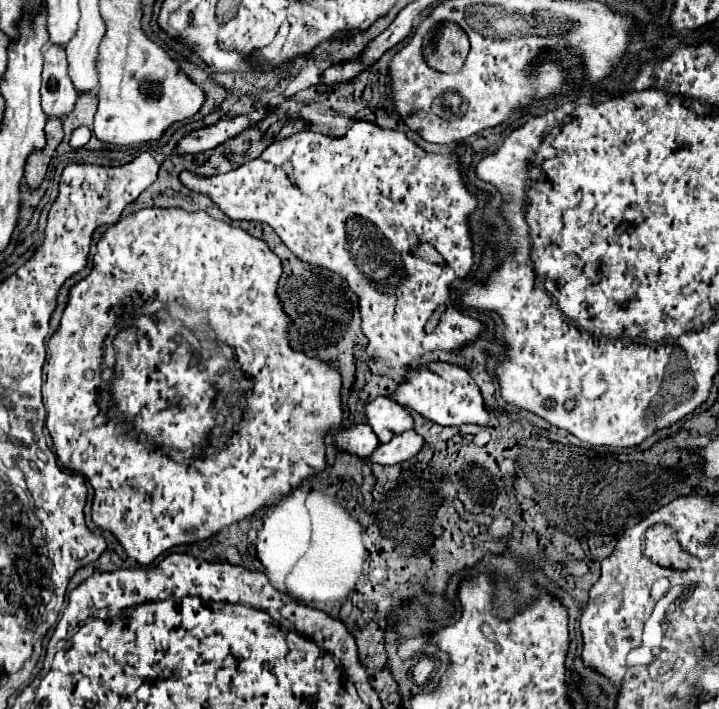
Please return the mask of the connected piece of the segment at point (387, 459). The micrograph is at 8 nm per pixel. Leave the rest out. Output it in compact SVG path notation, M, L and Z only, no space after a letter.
M408 430L404 434L396 434L396 438L392 438L390 442L386 444L380 444L372 456L368 456L370 462L374 464L398 464L398 462L404 462L404 460L410 460L414 454L420 452L424 440Z

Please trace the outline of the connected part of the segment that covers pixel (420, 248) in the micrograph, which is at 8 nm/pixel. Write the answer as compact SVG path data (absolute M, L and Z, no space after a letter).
M352 124L352 128L348 130L348 134L344 138L330 138L330 136L324 136L324 134L304 130L304 132L298 132L298 134L290 136L290 138L286 138L286 140L278 140L278 142L270 144L256 160L252 160L252 162L232 170L232 172L218 174L218 176L212 176L212 178L202 178L202 176L196 176L192 172L182 172L180 180L190 190L210 196L212 202L232 220L258 220L258 222L270 224L274 228L274 232L282 238L282 242L300 260L308 262L312 266L328 268L332 272L342 274L346 278L350 290L356 292L358 298L360 298L362 330L364 330L366 338L370 340L370 348L374 350L378 360L388 364L390 368L404 370L406 366L414 366L414 364L420 362L422 354L428 352L428 350L446 350L446 352L460 350L464 346L464 342L472 342L480 334L482 324L478 320L470 318L470 316L464 316L462 312L458 312L454 308L454 304L450 300L450 288L448 288L450 282L456 280L456 276L466 276L470 272L470 268L472 268L472 240L470 240L466 216L470 212L474 212L474 208L476 208L476 198L462 184L460 162L458 162L458 158L454 154L428 154L420 146L416 146L412 140L408 140L408 136L404 132L400 132L400 130L354 130L354 124Z

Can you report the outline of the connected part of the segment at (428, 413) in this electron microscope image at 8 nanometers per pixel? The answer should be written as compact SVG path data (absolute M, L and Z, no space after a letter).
M432 362L432 364L420 364L416 368L410 368L404 376L404 380L388 394L388 398L394 398L400 406L412 408L424 418L440 424L440 426L460 426L460 424L476 424L486 426L490 416L488 410L482 404L482 394L476 382L470 378L470 374L464 368L444 364L444 362Z

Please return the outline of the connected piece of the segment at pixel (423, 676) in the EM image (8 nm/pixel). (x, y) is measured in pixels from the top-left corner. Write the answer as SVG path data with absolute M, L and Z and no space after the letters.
M422 656L422 658L416 662L414 670L412 670L412 678L414 678L414 682L416 682L416 684L424 684L424 682L428 680L432 668L434 668L432 660L430 660L428 656Z

